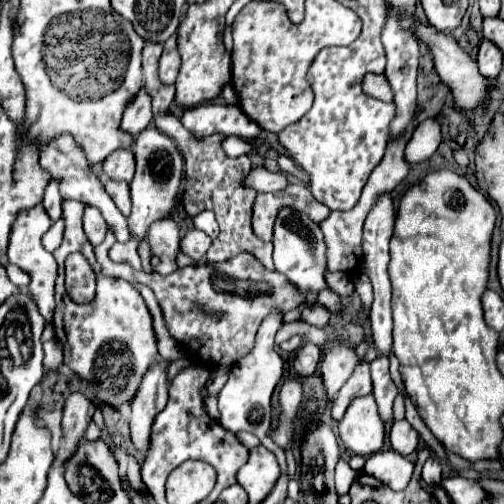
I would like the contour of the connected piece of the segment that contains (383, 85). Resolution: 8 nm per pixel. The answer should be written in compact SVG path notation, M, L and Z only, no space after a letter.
M368 75L368 77L364 77L362 89L364 89L364 93L368 93L368 97L376 97L376 99L380 99L384 103L392 101L392 89L390 89L384 75Z

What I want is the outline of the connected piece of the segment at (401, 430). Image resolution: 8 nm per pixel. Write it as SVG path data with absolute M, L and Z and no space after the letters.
M394 421L392 423L392 429L390 429L390 445L396 453L400 455L410 455L418 449L418 443L420 443L420 435L418 431L406 421Z

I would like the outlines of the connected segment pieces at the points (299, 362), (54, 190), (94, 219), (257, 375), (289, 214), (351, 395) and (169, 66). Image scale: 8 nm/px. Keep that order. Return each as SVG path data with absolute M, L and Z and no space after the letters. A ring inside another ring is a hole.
M306 343L300 347L300 351L296 353L296 359L294 359L294 369L298 371L298 375L310 375L316 365L320 361L320 349L312 343Z
M52 179L48 183L48 187L44 191L44 199L42 199L42 203L44 203L44 207L46 207L52 221L62 217L62 201L64 199L60 197L60 179Z
M86 207L84 211L84 233L88 235L90 243L96 247L104 241L108 225L104 225L104 217L96 207Z
M270 313L256 335L256 343L252 353L248 357L242 357L230 373L228 383L218 395L218 409L220 409L220 425L224 425L228 431L238 433L238 431L250 431L256 437L264 439L268 429L272 427L272 391L278 385L282 371L284 371L284 361L282 357L274 351L274 335L282 325L282 315L280 313Z
M284 207L276 219L276 227L274 227L274 267L276 271L284 273L288 277L288 281L306 295L306 299L300 303L302 307L316 307L318 303L318 295L328 289L328 283L324 279L326 273L326 243L324 237L320 233L320 227L304 213L298 213L290 207ZM298 221L300 229L292 231L292 223Z
M360 361L352 373L352 377L344 383L344 387L338 391L334 403L332 403L332 419L340 421L344 417L346 407L350 405L352 399L368 395L372 391L372 381L370 381L370 365L366 361Z
M172 35L164 43L164 53L162 53L160 65L158 65L160 83L162 85L174 85L178 69L180 69L180 55L178 55L178 49L176 49L176 35Z

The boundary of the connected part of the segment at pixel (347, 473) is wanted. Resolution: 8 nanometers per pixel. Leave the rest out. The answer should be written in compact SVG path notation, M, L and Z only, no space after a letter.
M342 459L338 461L338 465L336 465L336 493L338 493L338 497L348 493L348 489L352 485L352 481L356 479L356 475L358 473L352 471L346 461L342 461Z

